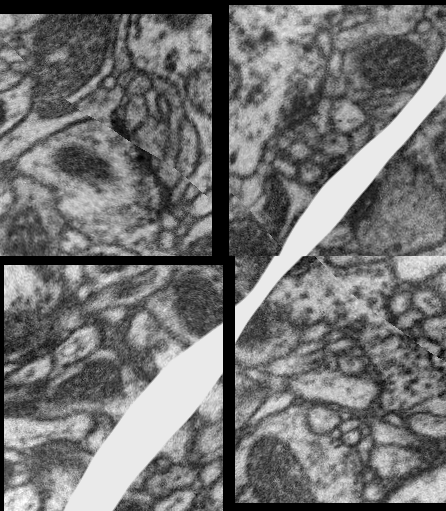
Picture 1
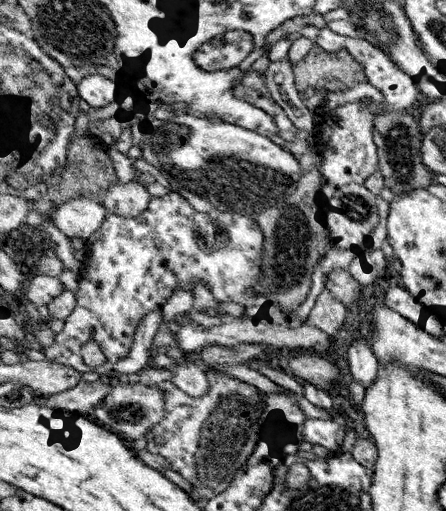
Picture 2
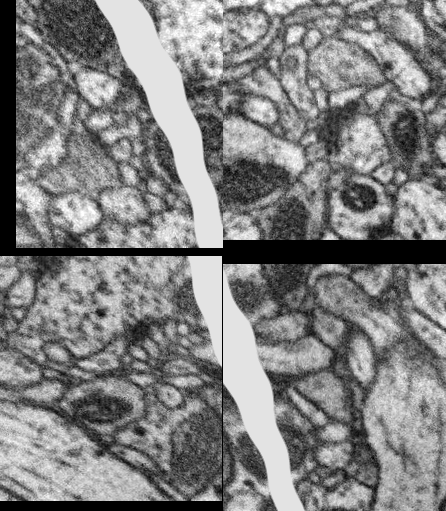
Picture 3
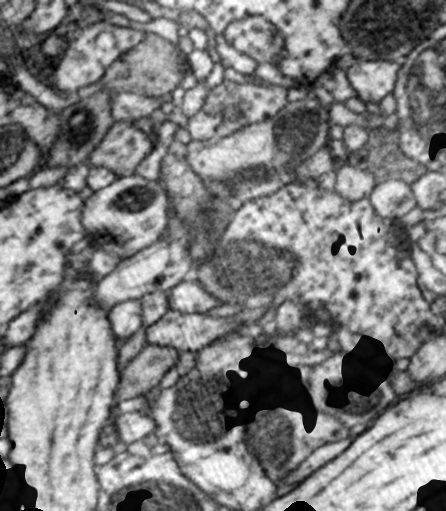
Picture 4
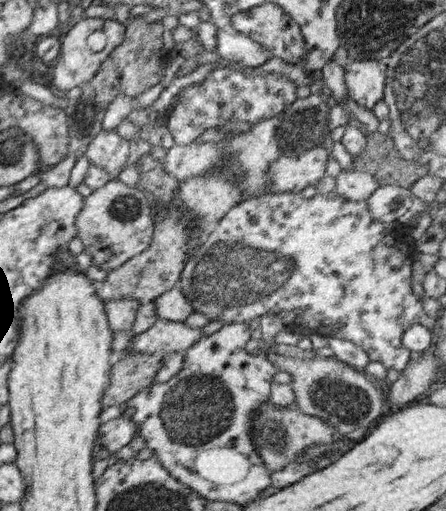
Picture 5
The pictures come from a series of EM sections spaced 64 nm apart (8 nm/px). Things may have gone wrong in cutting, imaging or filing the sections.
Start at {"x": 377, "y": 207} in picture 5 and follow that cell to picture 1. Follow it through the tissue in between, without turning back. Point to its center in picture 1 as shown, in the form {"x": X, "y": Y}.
{"x": 412, "y": 262}

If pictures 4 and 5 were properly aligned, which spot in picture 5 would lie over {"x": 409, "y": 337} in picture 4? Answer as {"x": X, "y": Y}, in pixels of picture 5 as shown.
{"x": 401, "y": 343}

